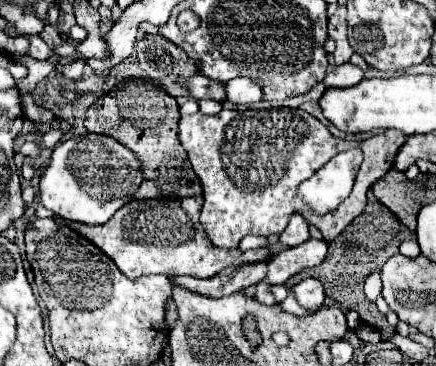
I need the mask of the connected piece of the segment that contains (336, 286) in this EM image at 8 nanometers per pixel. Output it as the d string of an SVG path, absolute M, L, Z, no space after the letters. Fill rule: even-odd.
M369 192L369 202L367 202L367 208L363 214L359 214L333 242L329 242L329 252L325 256L325 260L319 264L319 266L313 266L313 268L305 268L303 272L299 272L297 276L293 276L291 280L285 282L285 288L293 288L299 280L311 276L311 278L317 278L323 288L325 288L325 294L335 300L341 308L351 308L355 312L359 312L361 320L373 328L379 328L379 330L385 330L383 332L383 340L387 340L393 332L385 320L383 314L379 314L377 306L371 304L365 294L363 294L363 284L367 280L367 276L371 272L375 272L377 268L381 268L385 264L387 258L391 258L393 254L399 252L399 246L401 242L405 240L415 240L415 234L387 208L383 208L381 202L375 200L375 196Z

